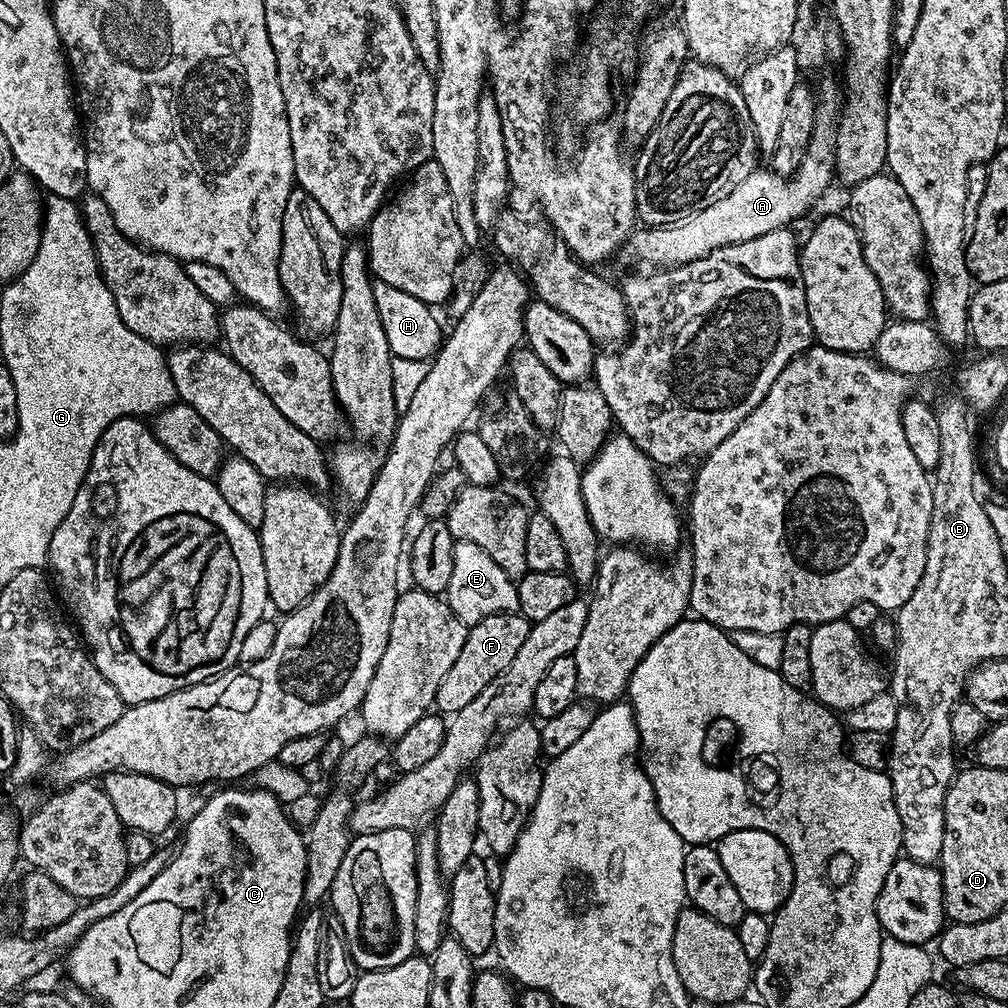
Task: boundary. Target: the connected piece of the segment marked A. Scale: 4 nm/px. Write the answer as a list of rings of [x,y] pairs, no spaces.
[[[818,122],[810,138],[806,158],[802,158],[802,164],[793,176],[780,176],[771,170],[752,172],[743,182],[738,182],[738,186],[734,186],[726,198],[718,198],[714,206],[695,209],[673,224],[644,226],[633,231],[626,241],[626,248],[638,259],[645,260],[648,266],[661,269],[689,264],[722,246],[750,242],[750,238],[770,234],[770,230],[789,227],[793,223],[791,220],[806,215],[808,207],[827,190],[828,183],[834,180],[835,171],[836,124]]]

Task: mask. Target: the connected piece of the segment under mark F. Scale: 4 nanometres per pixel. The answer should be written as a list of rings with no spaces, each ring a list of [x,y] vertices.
[[[514,612],[494,614],[490,618],[482,618],[482,622],[471,625],[466,634],[466,642],[462,642],[462,651],[454,661],[454,666],[446,670],[446,678],[442,678],[442,686],[438,686],[435,707],[444,714],[454,714],[462,710],[462,706],[474,702],[510,662],[514,662],[514,654],[526,642],[526,634],[530,621],[524,615]]]

